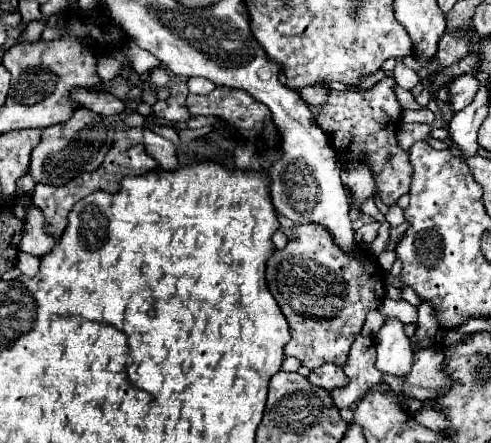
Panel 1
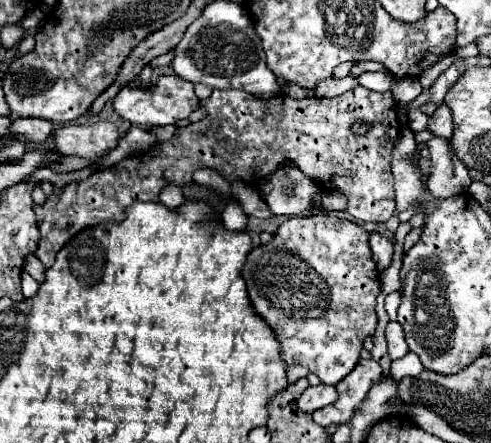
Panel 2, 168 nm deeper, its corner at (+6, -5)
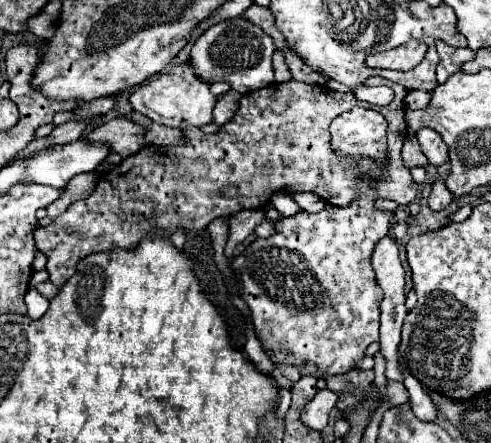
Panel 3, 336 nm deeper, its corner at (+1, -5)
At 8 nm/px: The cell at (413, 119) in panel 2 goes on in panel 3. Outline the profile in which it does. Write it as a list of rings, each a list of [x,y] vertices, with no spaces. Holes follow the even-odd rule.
[[[408,91],[404,103],[408,109],[422,109],[426,107],[426,103],[430,101],[430,93],[426,91]]]

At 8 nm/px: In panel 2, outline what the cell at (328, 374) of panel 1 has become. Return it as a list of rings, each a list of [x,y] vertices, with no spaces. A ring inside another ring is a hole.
[[[319,383],[317,387],[307,387],[307,389],[301,393],[297,405],[301,407],[301,411],[313,413],[313,411],[317,411],[317,409],[321,409],[321,407],[325,407],[325,405],[331,405],[333,401],[337,401],[337,391],[335,391],[335,387],[325,385],[325,383]]]

